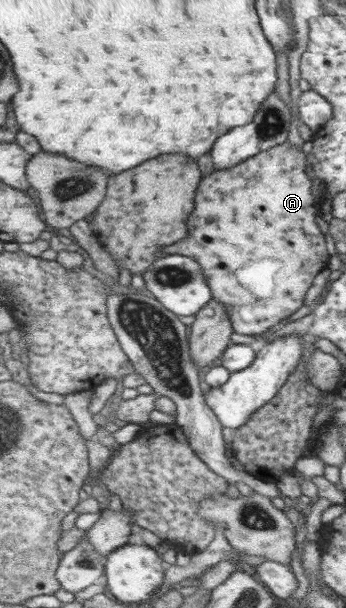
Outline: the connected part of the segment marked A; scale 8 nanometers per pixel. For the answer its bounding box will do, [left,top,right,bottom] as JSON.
[163,141,330,336]

